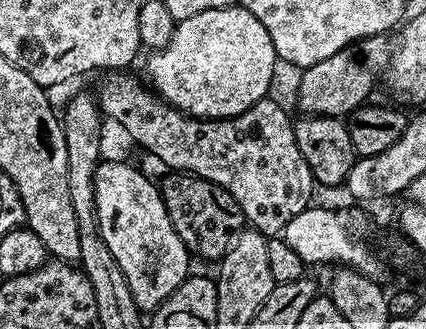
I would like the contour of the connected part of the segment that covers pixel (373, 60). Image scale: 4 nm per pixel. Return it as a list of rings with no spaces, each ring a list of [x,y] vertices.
[[[388,35],[369,36],[366,40],[359,40],[349,44],[339,54],[331,54],[331,58],[323,58],[315,66],[304,69],[300,73],[301,81],[297,84],[297,104],[302,108],[305,116],[335,116],[345,118],[364,105],[373,92],[373,76],[380,77],[389,67],[389,59],[393,56],[394,45]]]

